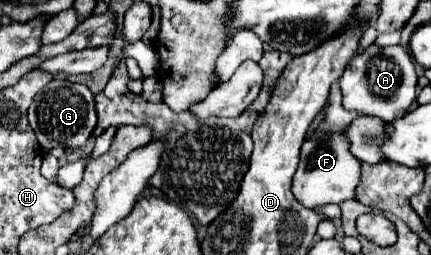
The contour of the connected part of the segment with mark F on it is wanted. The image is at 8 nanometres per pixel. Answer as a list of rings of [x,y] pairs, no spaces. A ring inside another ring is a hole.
[[[336,80],[330,88],[330,96],[328,96],[328,104],[326,104],[326,120],[318,126],[314,136],[304,142],[302,154],[300,154],[300,166],[294,174],[292,194],[298,198],[298,202],[302,206],[318,208],[318,206],[326,206],[326,204],[340,204],[344,200],[354,198],[354,190],[360,180],[360,160],[356,160],[350,154],[344,130],[346,130],[346,124],[350,124],[350,120],[354,120],[358,116],[362,116],[362,114],[346,112],[342,108],[340,84]]]

